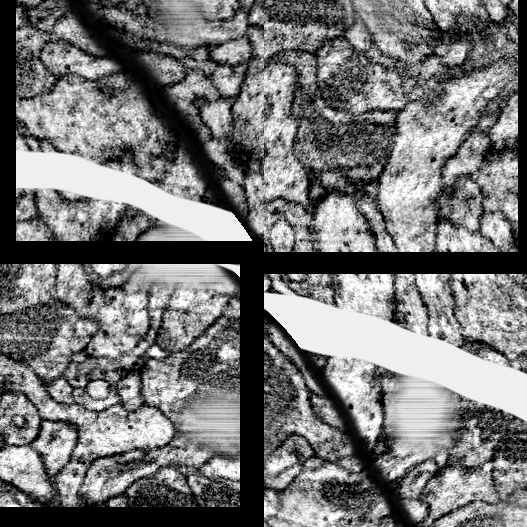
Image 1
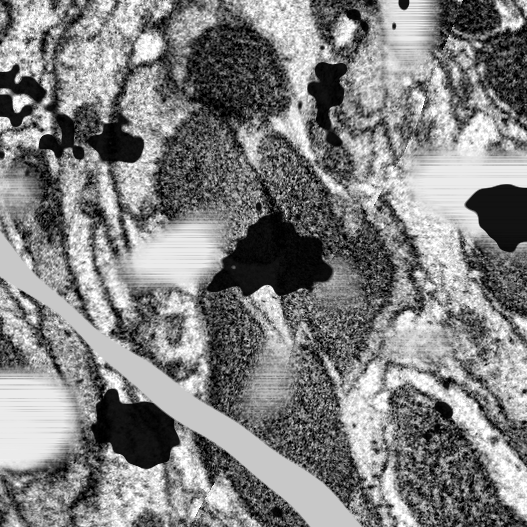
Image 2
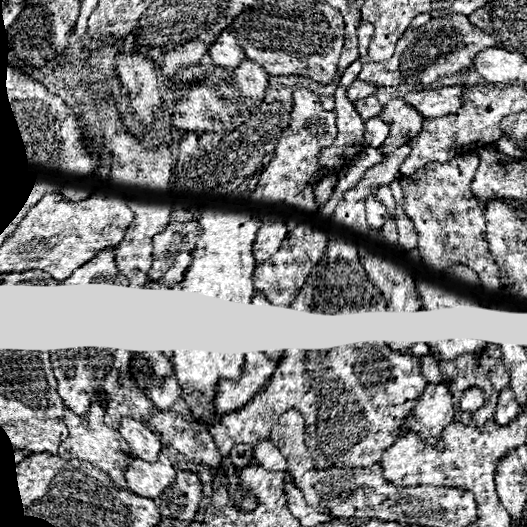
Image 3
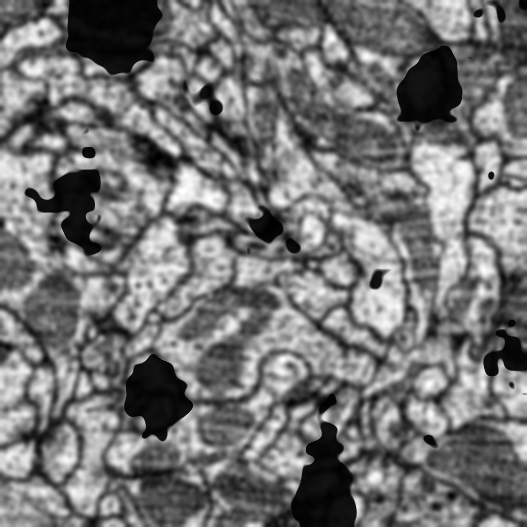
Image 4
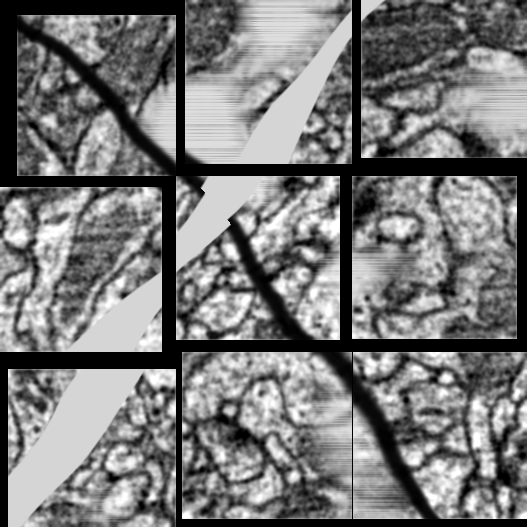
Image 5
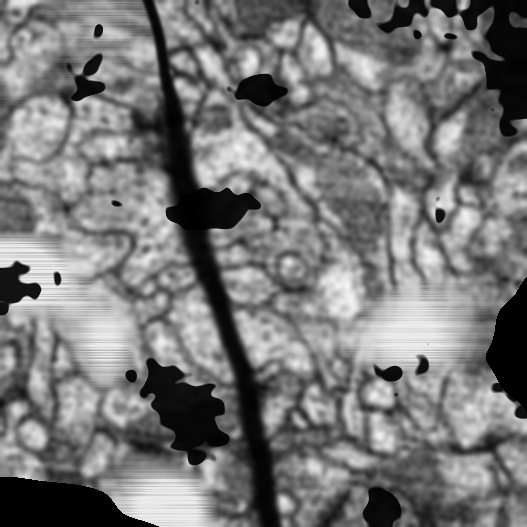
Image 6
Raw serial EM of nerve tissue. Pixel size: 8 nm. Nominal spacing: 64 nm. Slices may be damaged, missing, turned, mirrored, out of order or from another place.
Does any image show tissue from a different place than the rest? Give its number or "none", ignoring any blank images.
2

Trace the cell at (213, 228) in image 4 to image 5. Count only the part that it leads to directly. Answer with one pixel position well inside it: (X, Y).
(316, 256)

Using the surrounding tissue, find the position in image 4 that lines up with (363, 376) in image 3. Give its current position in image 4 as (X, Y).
(202, 334)

